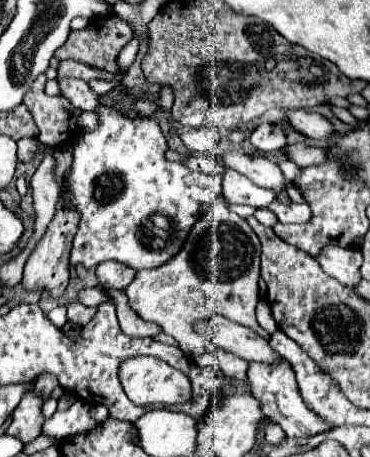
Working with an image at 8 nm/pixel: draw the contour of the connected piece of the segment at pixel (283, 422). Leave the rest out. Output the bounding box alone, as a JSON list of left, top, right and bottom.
[248,358,330,438]

